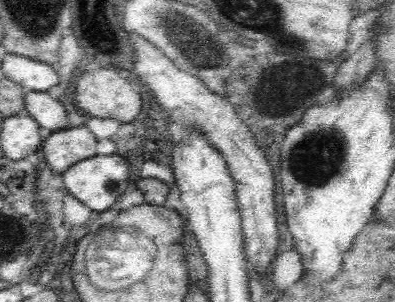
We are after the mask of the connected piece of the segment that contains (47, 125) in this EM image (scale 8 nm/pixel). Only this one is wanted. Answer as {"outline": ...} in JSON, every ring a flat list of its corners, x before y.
{"outline":[[26,92,23,96,23,106,39,125,41,136,47,136,53,130,60,131,67,124,63,104,47,92]]}

